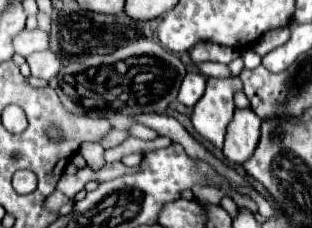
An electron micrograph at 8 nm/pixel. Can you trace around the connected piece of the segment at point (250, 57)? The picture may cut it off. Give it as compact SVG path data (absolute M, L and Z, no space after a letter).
M252 49L245 50L241 53L243 59L244 68L253 69L261 65L262 58L255 53Z

